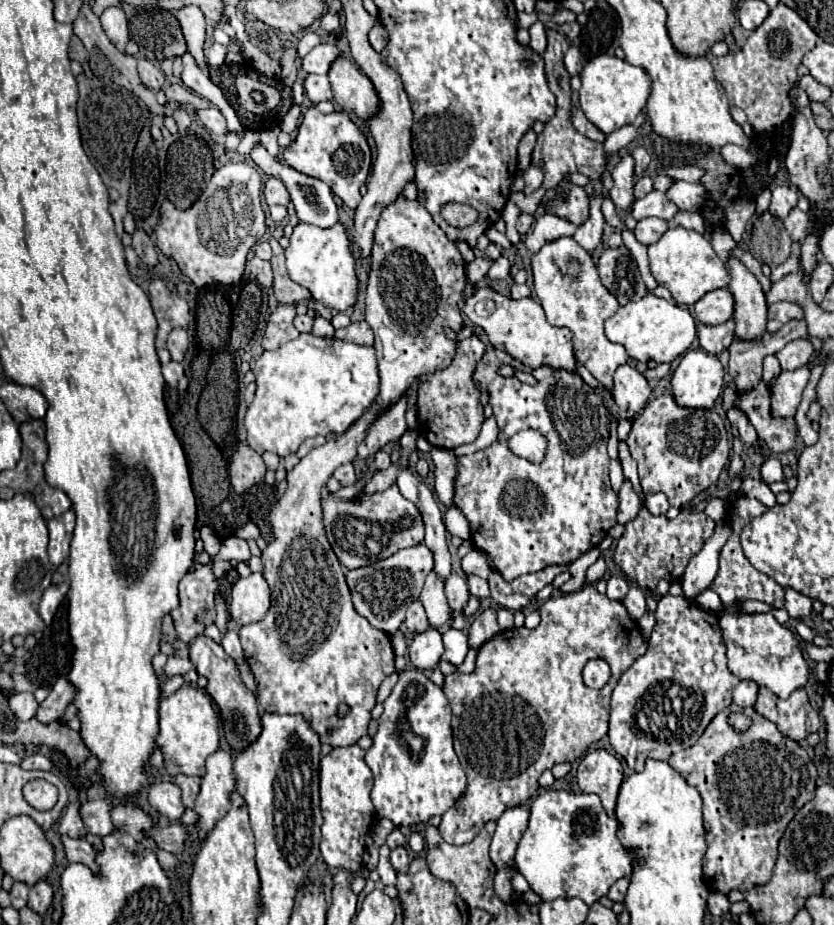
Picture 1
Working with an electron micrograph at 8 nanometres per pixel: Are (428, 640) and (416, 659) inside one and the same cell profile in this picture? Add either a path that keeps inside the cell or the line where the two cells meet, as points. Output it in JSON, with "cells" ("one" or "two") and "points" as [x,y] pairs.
{"cells":"one","points":[[430,652]]}

